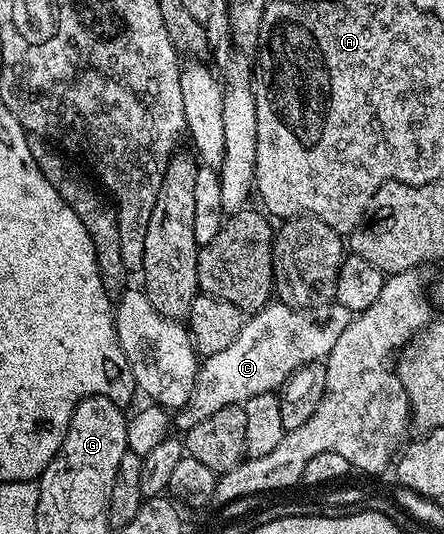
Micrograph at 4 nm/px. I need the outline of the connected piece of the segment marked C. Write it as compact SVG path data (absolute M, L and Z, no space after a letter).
M279 300L273 301L263 310L259 310L257 314L251 315L245 321L242 332L238 332L238 340L234 340L234 344L230 344L230 348L209 358L204 358L199 363L196 381L190 387L188 401L179 407L177 414L180 415L174 418L175 425L177 422L181 426L181 431L187 432L190 428L194 428L194 424L206 420L206 416L214 416L214 412L218 412L218 408L243 404L246 400L250 400L250 396L279 391L280 387L284 385L284 381L298 367L304 366L307 362L321 361L327 350L332 347L332 341L340 335L341 327L335 326L332 322L323 326L322 323L315 322L312 318L315 317L302 316L301 311L285 306Z

